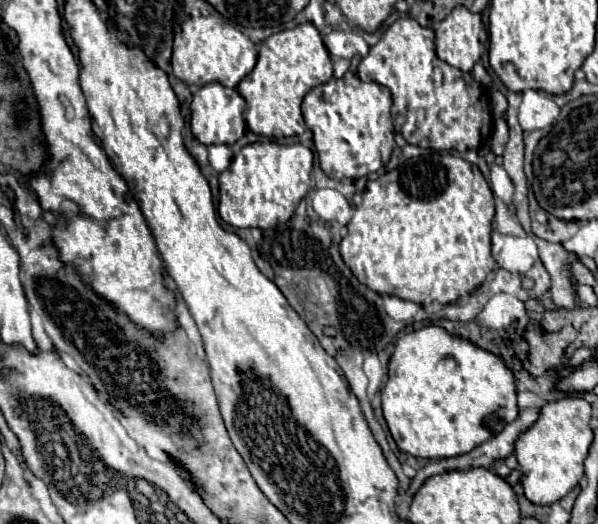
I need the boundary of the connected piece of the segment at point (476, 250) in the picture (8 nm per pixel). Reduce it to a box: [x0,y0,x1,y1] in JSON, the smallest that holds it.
[339,152,495,304]

